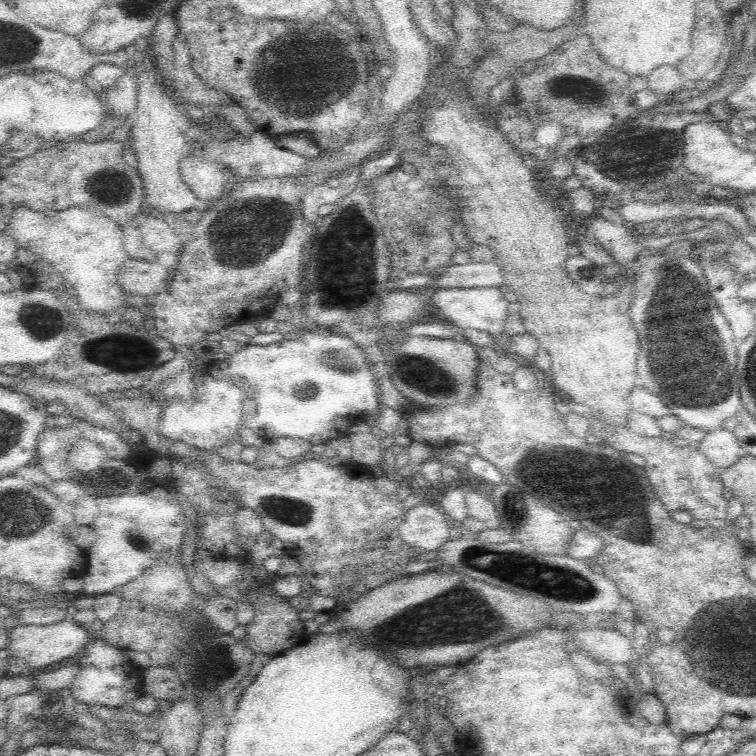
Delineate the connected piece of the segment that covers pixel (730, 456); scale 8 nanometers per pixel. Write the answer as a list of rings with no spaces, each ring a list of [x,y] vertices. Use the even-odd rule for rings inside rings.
[[[726,425],[720,426],[719,429],[710,432],[704,440],[701,440],[700,450],[719,471],[732,466],[746,453],[732,430],[728,431],[728,425],[727,429]]]

